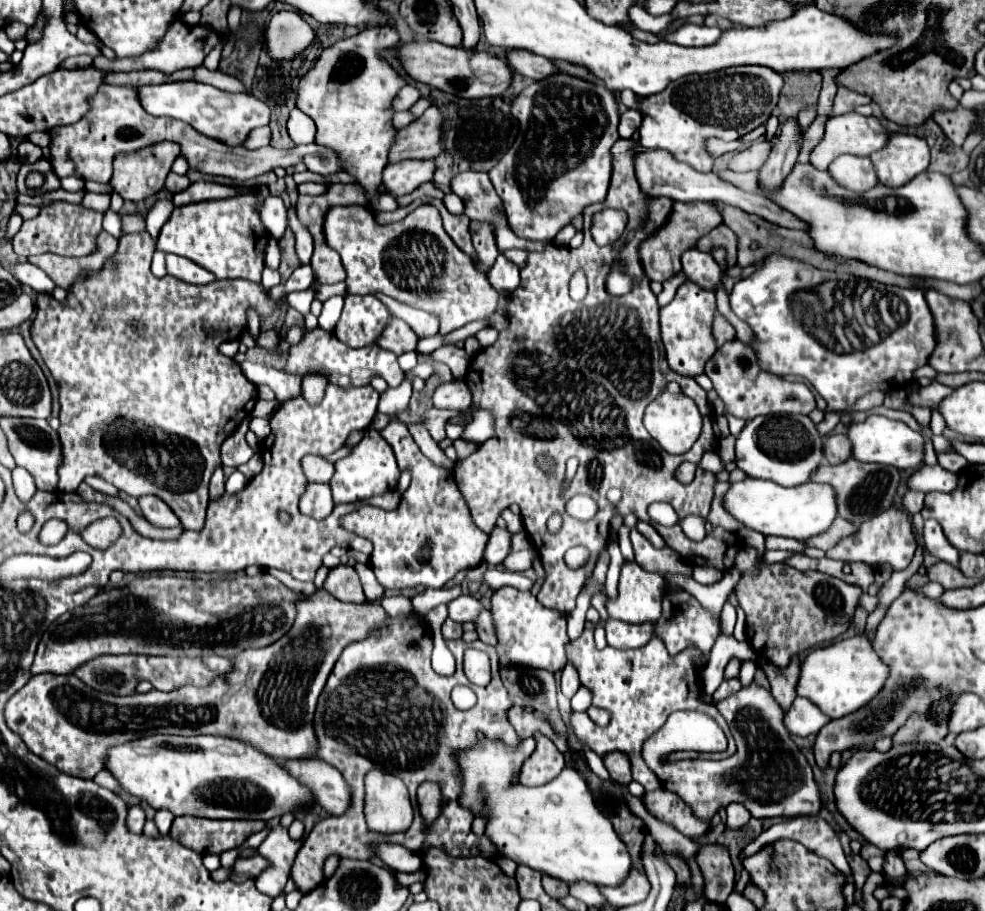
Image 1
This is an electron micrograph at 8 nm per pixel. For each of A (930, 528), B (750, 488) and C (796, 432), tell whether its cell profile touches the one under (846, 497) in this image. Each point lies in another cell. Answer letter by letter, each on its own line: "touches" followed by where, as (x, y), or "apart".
A: apart
B: touches (833, 488)
C: touches (816, 470)

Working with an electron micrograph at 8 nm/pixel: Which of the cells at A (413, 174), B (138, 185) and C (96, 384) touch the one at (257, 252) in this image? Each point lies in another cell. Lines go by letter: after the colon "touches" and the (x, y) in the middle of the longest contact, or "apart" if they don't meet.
A: apart
B: apart
C: touches (239, 278)

